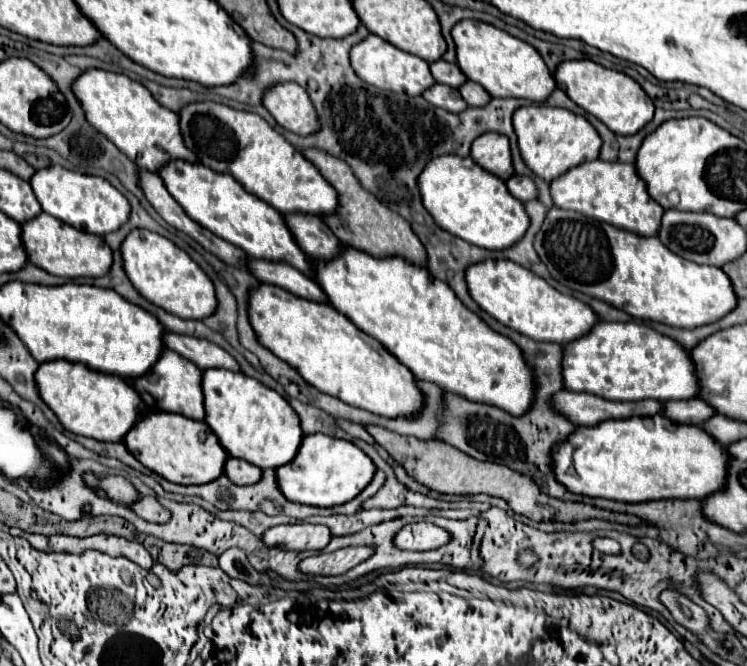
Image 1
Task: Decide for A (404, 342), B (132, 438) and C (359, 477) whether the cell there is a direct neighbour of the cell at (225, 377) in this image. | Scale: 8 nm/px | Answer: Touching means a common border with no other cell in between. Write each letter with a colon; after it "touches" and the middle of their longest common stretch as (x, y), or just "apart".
A: apart
B: touches (216, 437)
C: touches (293, 456)

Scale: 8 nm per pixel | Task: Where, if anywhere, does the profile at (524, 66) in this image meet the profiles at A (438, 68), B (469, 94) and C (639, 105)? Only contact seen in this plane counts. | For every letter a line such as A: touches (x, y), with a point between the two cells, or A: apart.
A: touches (461, 70)
B: touches (480, 86)
C: touches (554, 80)

